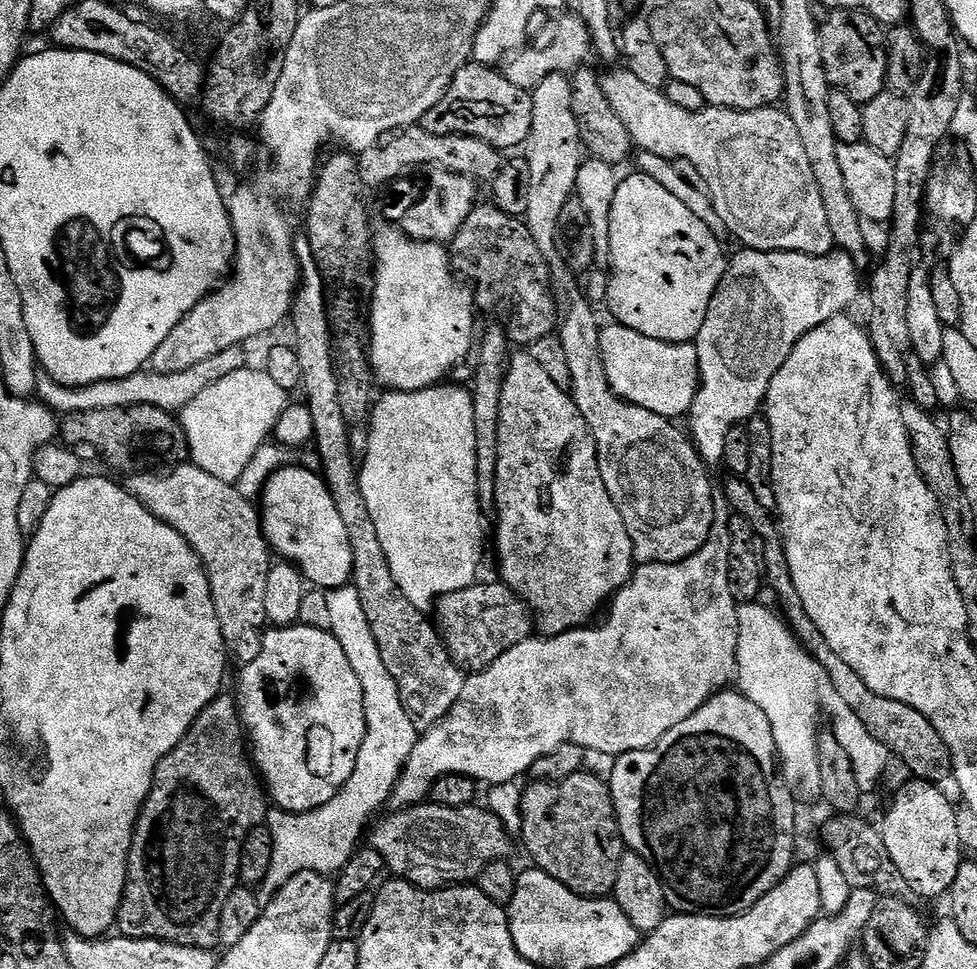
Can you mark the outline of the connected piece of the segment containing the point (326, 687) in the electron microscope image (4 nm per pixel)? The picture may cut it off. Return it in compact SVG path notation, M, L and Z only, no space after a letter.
M304 622L297 623L295 626L276 626L274 628L273 632L268 630L263 633L263 644L258 658L239 669L240 696L238 695L238 711L241 725L246 733L247 743L250 745L250 759L266 789L267 795L270 797L271 803L275 807L288 812L305 813L330 802L350 778L352 772L354 772L359 748L362 746L364 736L368 733L368 722L367 719L352 720L344 728L346 730L344 734L342 734L342 724L340 724L340 732L336 730L336 660L334 659L334 649L332 650L330 645L323 644L320 641L324 636L323 630L320 628L307 628Z

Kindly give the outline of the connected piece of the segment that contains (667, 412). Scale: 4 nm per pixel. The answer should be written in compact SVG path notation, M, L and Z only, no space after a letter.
M615 322L610 326L601 327L600 330L600 357L604 359L606 378L612 389L617 392L623 400L631 404L642 406L659 416L669 418L680 418L680 415L691 413L692 403L696 393L700 391L700 367L698 366L698 354L695 343L667 344L654 338L646 338L634 330L627 328L624 324Z

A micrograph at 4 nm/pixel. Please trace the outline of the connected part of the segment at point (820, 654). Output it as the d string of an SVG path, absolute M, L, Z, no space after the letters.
M816 642L816 645L811 645L811 656L821 663L825 668L825 672L829 675L830 682L833 683L833 693L838 698L839 703L848 707L862 720L873 736L881 741L886 747L890 748L898 757L901 756L904 760L909 760L912 764L917 764L921 768L923 775L928 778L936 778L939 772L952 772L952 756L948 752L948 747L945 746L943 738L938 734L938 730L926 719L922 714L918 714L918 710L914 710L910 706L906 706L902 702L894 702L890 698L884 698L878 694L874 694L874 690L870 690L870 686L866 686L866 682L856 673L850 666L846 666L846 662L842 662L842 658L838 658L838 654L834 654L824 645L823 642Z

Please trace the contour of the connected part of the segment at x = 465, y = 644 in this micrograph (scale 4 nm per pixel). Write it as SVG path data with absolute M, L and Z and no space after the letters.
M474 583L466 590L440 597L434 604L434 620L452 659L469 673L489 668L495 660L502 658L502 654L506 654L506 650L529 639L534 632L534 620L528 605L507 584L495 583Z

